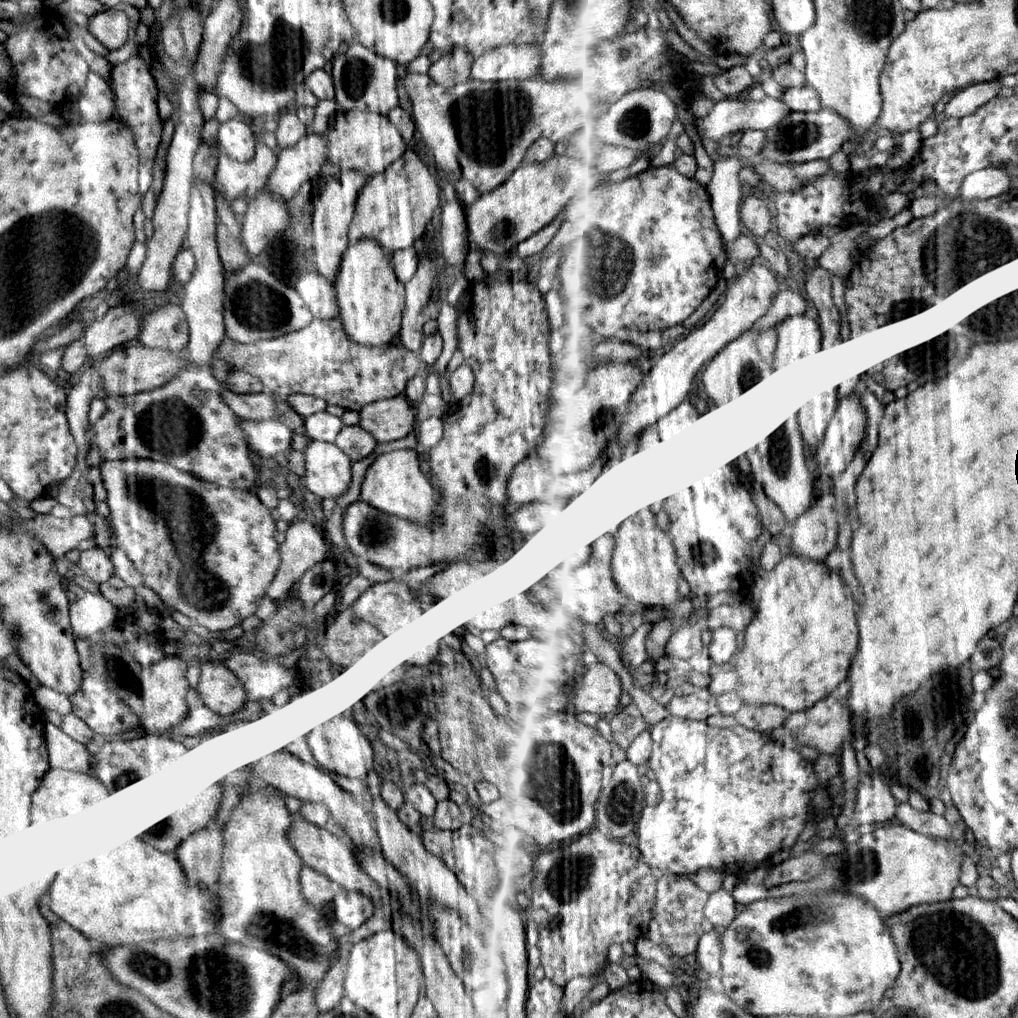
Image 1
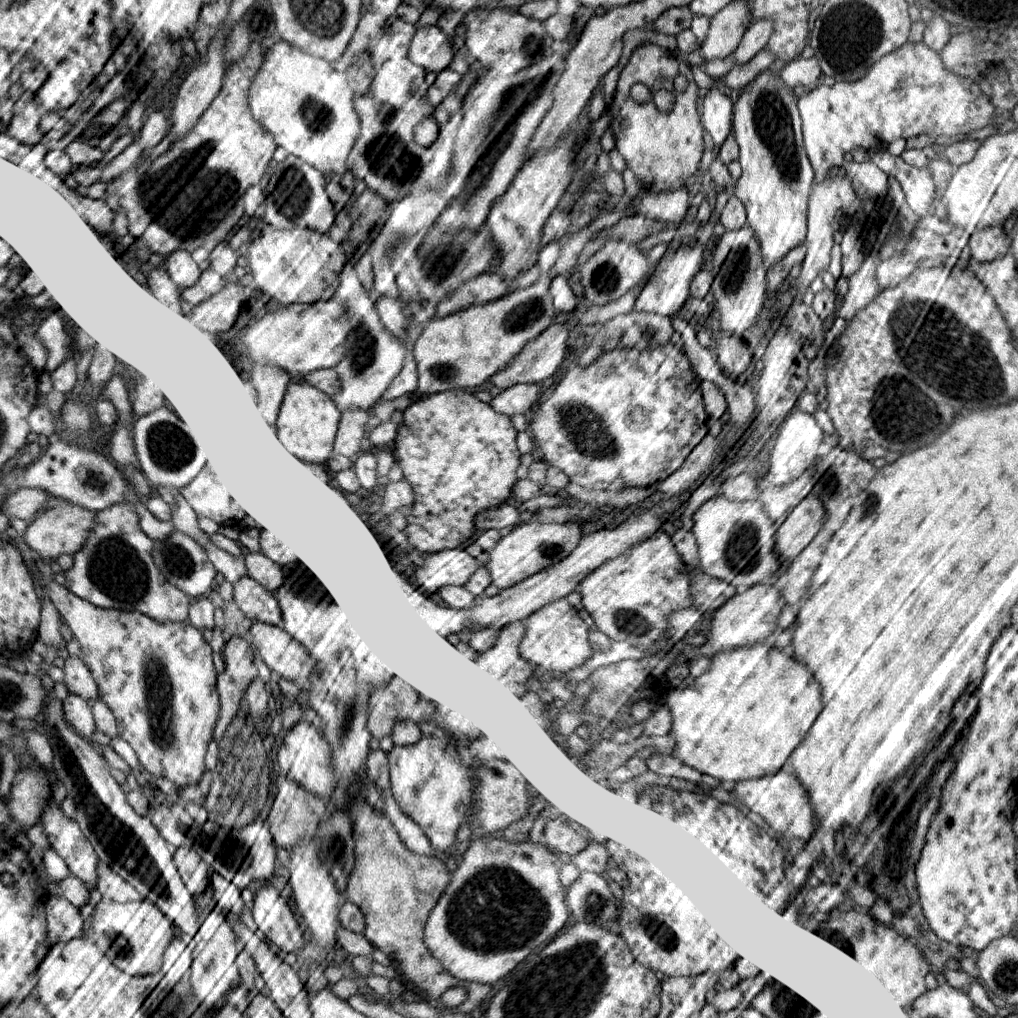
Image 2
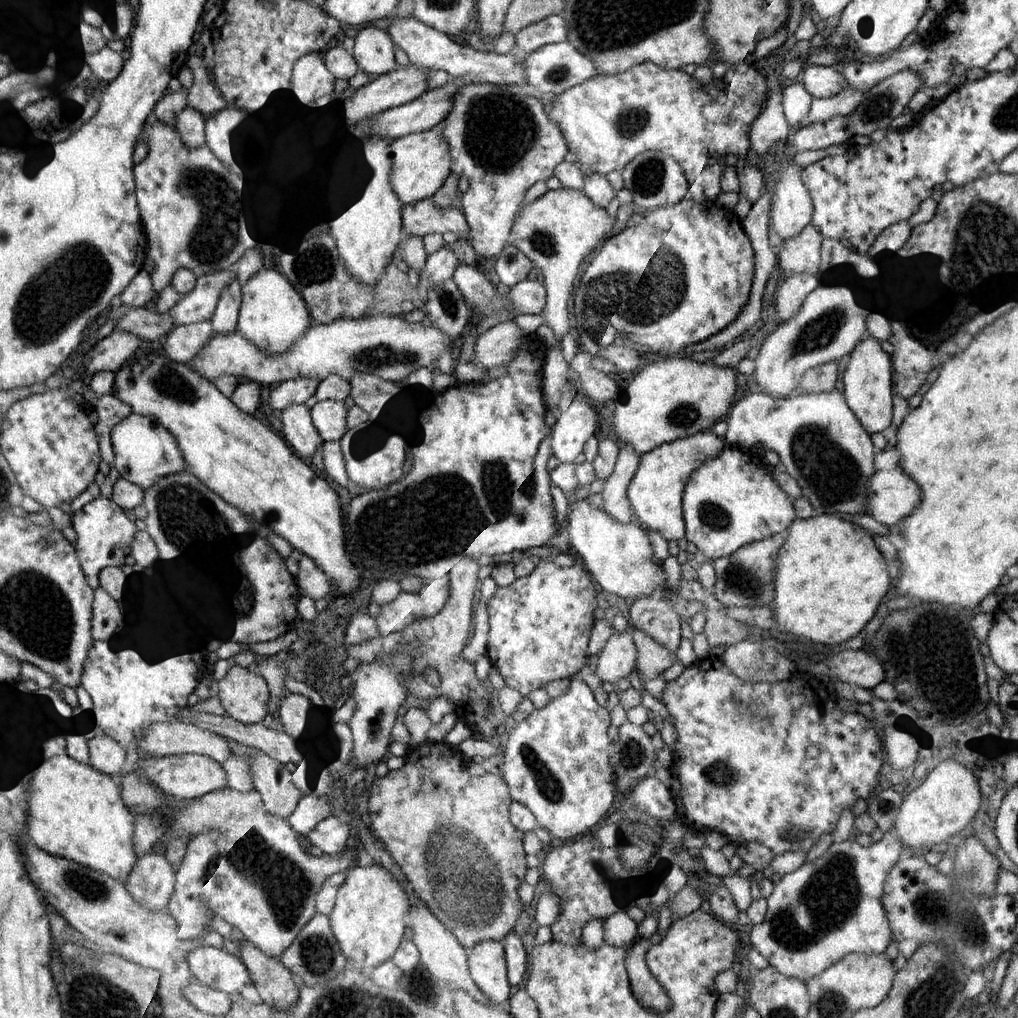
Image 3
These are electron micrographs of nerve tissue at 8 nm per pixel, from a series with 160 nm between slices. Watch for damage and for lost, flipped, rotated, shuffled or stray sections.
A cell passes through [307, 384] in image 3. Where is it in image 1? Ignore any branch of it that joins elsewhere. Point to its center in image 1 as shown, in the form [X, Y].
[250, 408]

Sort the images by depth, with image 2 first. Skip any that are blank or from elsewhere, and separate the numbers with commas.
2, 1, 3

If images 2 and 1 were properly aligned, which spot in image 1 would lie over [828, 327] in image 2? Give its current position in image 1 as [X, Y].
[870, 232]

